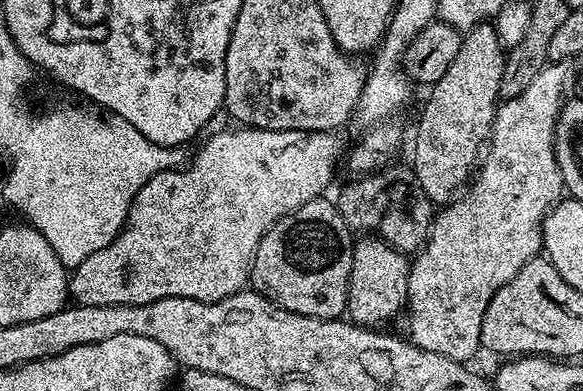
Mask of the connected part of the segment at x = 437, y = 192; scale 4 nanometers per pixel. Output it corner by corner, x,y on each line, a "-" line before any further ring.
481,23
461,36
460,50
454,63
450,63
450,71
446,71
446,75
442,75
442,79
431,86
429,93
432,94
429,95
428,102
420,113
420,122
416,125
416,146
412,149
410,168
415,184
420,184
419,192
425,193
433,203
451,202
471,182
474,170
481,160
482,150
492,136
496,106
501,100
500,88
505,60
506,53
496,34
495,24

